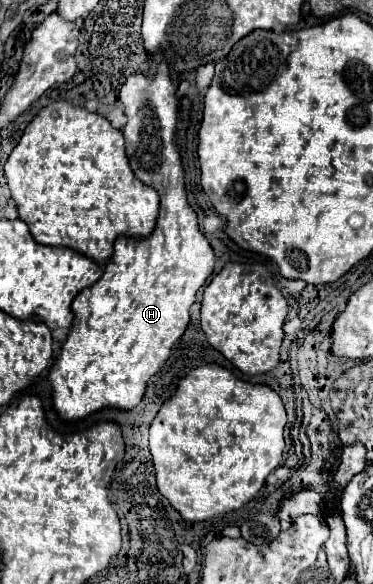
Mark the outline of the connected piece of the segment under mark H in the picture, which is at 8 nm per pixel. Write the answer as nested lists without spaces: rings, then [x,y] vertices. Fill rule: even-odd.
[[[162,60],[156,68],[156,74],[130,74],[120,88],[120,102],[124,104],[124,114],[128,118],[122,134],[126,140],[126,156],[130,160],[130,168],[138,180],[144,180],[144,184],[152,186],[160,194],[160,214],[150,236],[120,236],[114,242],[114,254],[106,262],[102,278],[94,286],[82,290],[72,302],[72,330],[62,344],[50,372],[54,408],[64,420],[80,420],[104,406],[132,410],[140,402],[146,390],[146,382],[162,368],[174,342],[186,332],[190,322],[188,308],[194,304],[196,292],[210,278],[216,264],[210,242],[198,230],[198,216],[186,200],[184,168],[176,144],[180,98],[170,74],[170,64]]]

